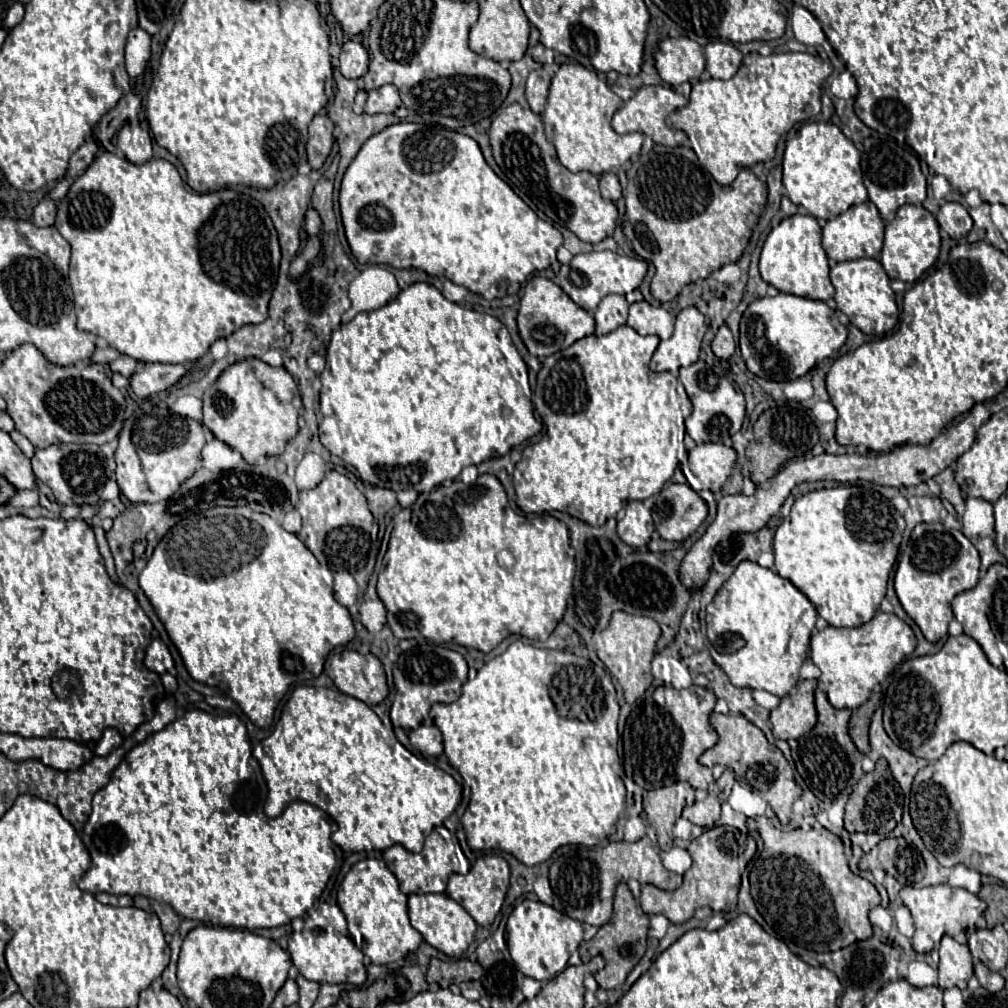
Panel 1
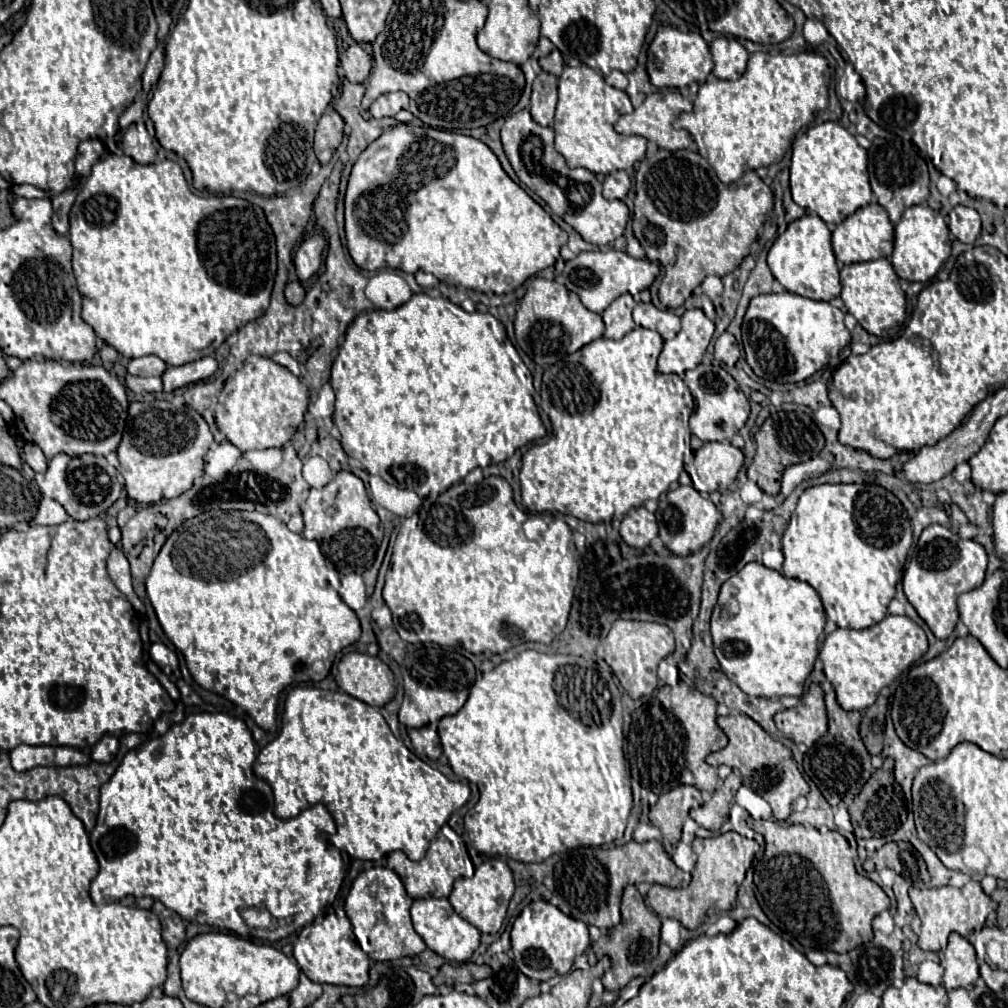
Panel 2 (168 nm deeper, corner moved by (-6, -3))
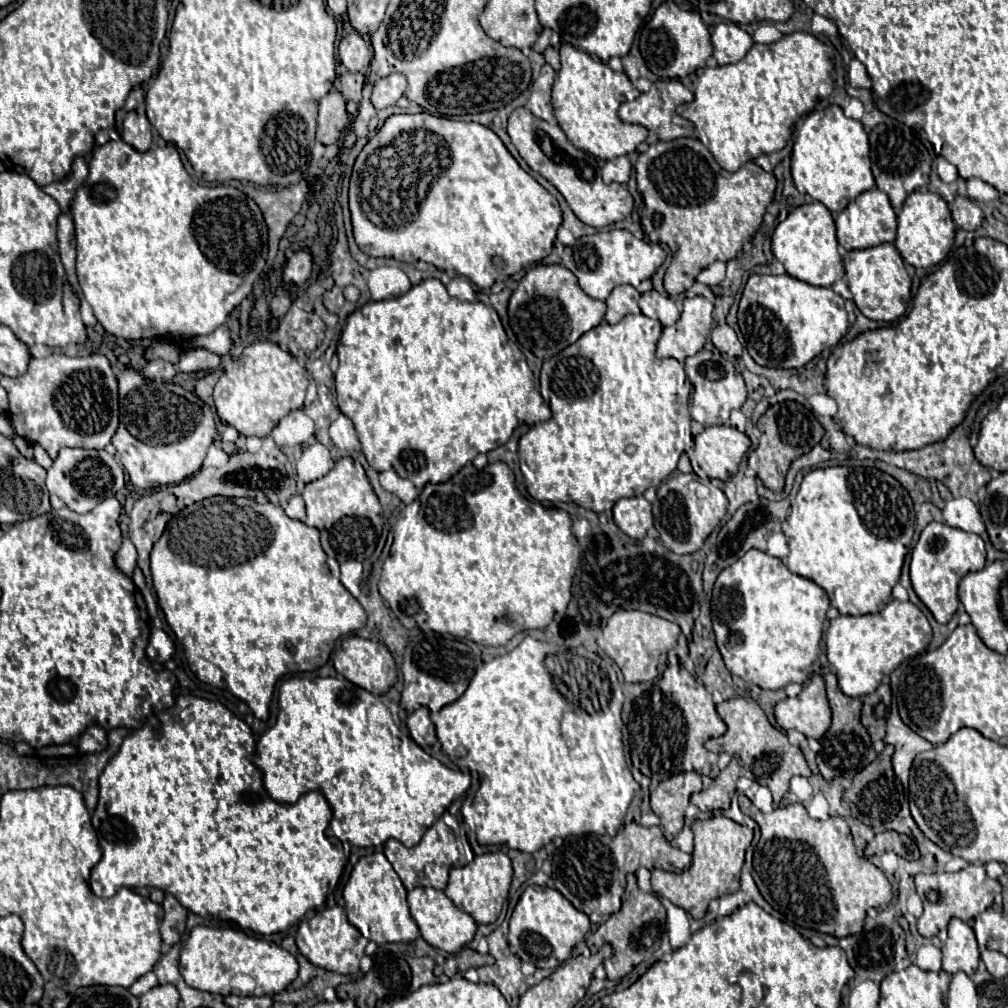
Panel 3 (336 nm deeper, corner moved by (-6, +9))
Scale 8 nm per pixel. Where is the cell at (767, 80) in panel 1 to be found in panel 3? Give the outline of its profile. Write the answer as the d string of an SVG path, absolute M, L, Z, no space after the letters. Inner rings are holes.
M792 32L774 44L754 44L736 64L705 67L698 74L696 84L692 85L694 100L680 105L677 113L693 122L695 137L712 152L716 162L724 170L736 172L742 164L758 158L760 154L772 154L786 146L798 118L812 112L820 98L832 94L832 70L834 64L824 42L806 32Z

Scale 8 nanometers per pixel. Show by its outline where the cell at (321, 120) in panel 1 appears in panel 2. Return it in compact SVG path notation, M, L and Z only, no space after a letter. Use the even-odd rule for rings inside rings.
M326 110L318 120L316 136L314 136L314 152L318 162L324 166L330 162L334 150L340 146L344 136L344 120L336 110Z

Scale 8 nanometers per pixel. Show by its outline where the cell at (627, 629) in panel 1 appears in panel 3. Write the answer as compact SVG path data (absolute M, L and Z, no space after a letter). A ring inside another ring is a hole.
M638 610L614 612L614 616L608 620L604 628L604 640L606 640L604 652L618 664L626 682L646 682L658 676L656 672L658 658L662 652L668 652L670 648L676 646L678 636L680 636L678 624L662 620L660 616Z

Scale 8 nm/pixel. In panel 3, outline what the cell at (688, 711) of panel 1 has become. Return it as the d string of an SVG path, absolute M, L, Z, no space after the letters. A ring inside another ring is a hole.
M680 668L678 676L674 678L674 682L668 680L668 684L660 684L660 680L646 692L638 694L636 698L630 700L630 714L626 718L626 728L628 728L628 742L630 742L630 756L632 756L632 764L648 778L652 780L668 780L672 774L680 774L680 772L688 772L694 770L702 776L710 776L716 778L720 774L718 768L718 754L712 754L704 748L704 742L712 736L722 736L726 732L726 724L722 722L722 718L718 716L712 696L710 692L704 688L702 682L696 682L694 676L686 674L686 670Z

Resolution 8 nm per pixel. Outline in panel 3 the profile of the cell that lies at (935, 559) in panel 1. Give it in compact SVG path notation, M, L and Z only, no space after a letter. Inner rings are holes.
M932 522L922 530L922 534L912 550L910 578L912 578L914 592L928 606L928 610L934 614L934 618L940 624L946 624L958 608L956 590L958 590L960 578L972 570L982 570L984 562L986 562L984 540L978 534L962 532L958 528L946 528L946 524Z

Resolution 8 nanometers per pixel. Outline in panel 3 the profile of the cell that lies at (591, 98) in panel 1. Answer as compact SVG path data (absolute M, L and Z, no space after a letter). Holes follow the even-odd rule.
M570 44L560 46L560 64L562 68L552 86L552 106L566 138L576 148L602 160L634 152L636 146L646 140L648 130L644 126L626 124L618 118L618 106L635 100L640 94L628 76L624 72L612 72L604 62L594 60L590 54L580 52Z

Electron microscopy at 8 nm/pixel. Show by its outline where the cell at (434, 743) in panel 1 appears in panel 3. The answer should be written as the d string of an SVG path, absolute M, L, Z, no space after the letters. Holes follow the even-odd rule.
M424 706L414 710L408 716L408 730L410 730L410 736L414 738L414 742L424 750L430 750L434 744L438 744L434 724L430 720L430 710Z

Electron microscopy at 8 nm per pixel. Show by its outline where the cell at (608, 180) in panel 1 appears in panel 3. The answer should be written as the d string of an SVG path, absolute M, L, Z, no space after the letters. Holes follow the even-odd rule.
M618 156L614 160L608 160L602 166L602 178L608 182L620 182L626 184L630 180L630 172L632 172L632 164L626 156Z

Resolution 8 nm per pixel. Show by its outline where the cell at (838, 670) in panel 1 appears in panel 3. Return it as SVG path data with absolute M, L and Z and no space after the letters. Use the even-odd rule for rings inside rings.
M892 600L878 614L838 616L826 630L828 662L836 668L838 684L846 696L866 696L878 688L884 676L892 674L902 660L926 650L932 640L932 628L924 612L912 602Z

